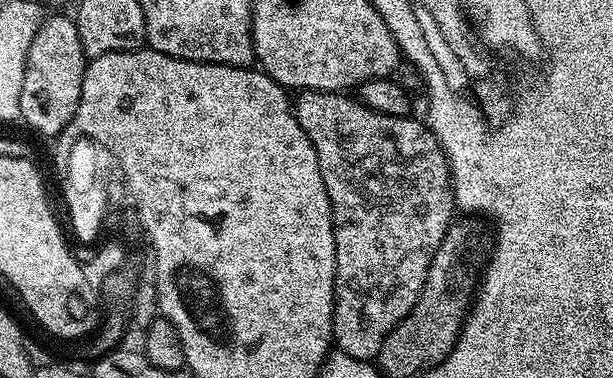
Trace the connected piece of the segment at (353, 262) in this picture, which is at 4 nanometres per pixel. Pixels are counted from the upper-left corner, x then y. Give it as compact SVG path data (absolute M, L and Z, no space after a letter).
M309 90L303 91L299 100L296 100L294 104L294 113L296 118L300 122L300 126L304 130L304 134L308 134L308 138L312 142L312 146L316 150L316 158L320 162L320 174L324 178L324 186L328 190L328 198L330 199L330 205L334 211L334 237L336 238L336 274L334 275L334 338L333 343L336 345L337 351L348 354L352 358L357 360L369 360L373 361L379 350L382 349L382 344L388 338L388 334L394 327L396 327L405 316L408 316L412 309L416 306L416 302L420 298L422 293L422 287L424 282L428 278L428 266L432 266L432 258L436 254L436 250L440 250L440 246L444 242L444 234L450 229L450 225L454 223L456 219L456 205L454 203L454 191L450 185L450 163L446 160L444 150L440 146L438 139L434 137L434 132L425 123L422 124L415 118L410 116L389 116L388 114L380 114L376 110L372 110L368 106L364 106L361 100L355 98L350 94L343 94L340 92L311 92Z

